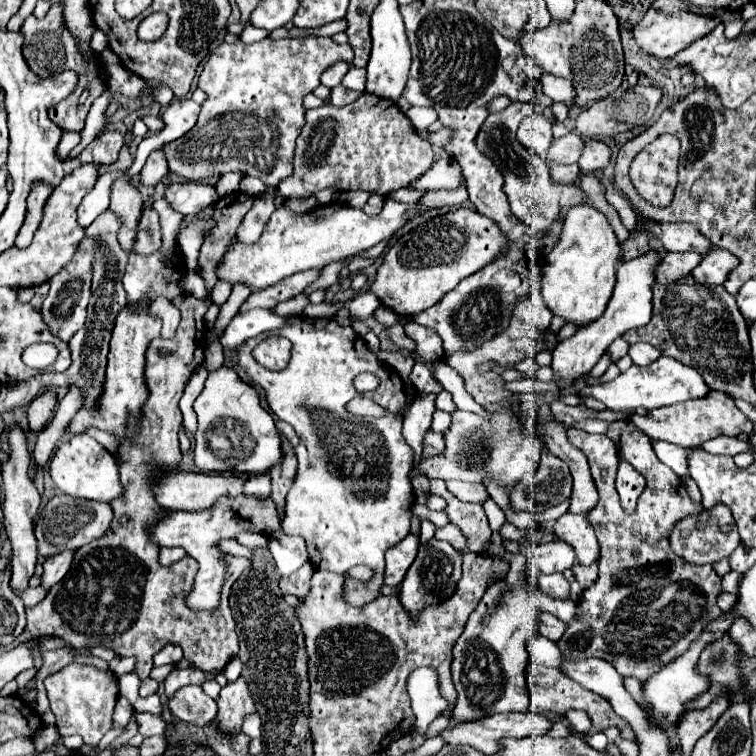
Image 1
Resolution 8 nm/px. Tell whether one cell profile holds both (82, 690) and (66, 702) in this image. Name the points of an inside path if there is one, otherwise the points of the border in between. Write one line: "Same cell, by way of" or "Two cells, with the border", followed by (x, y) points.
Same cell, by way of (73, 692)

